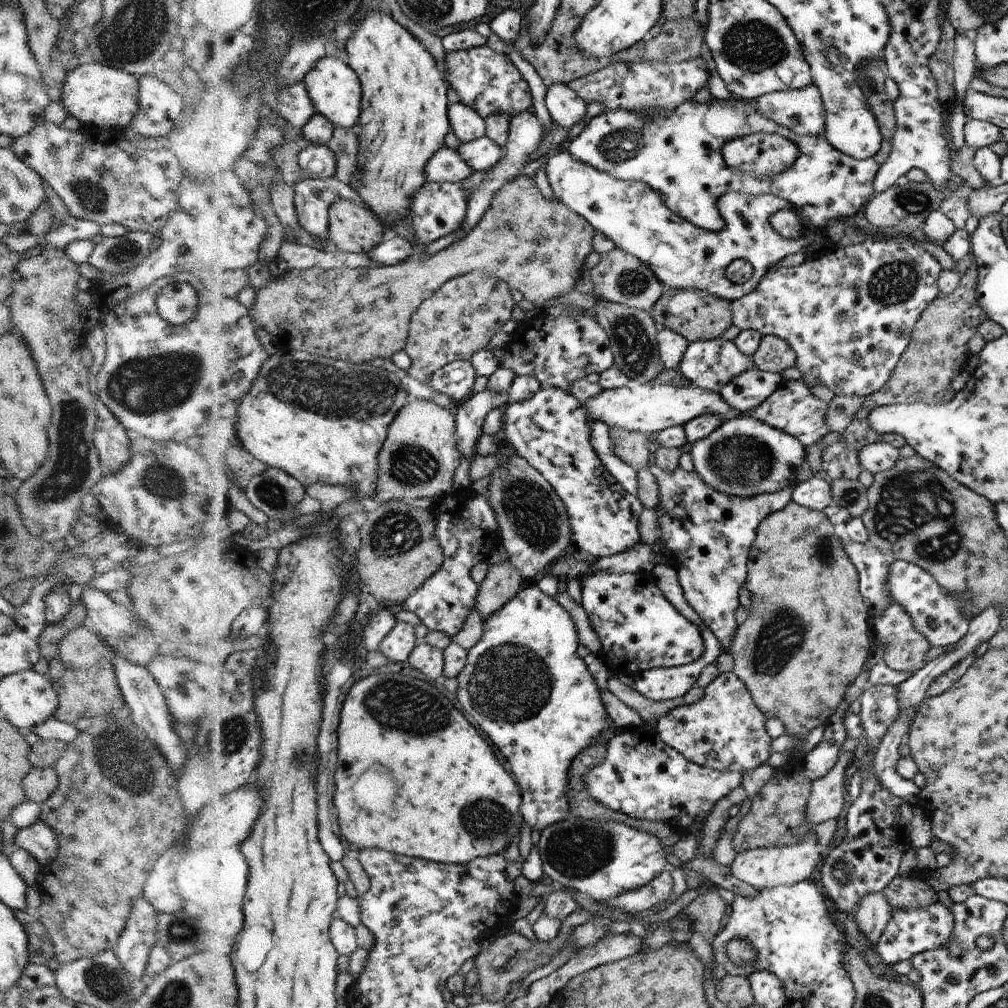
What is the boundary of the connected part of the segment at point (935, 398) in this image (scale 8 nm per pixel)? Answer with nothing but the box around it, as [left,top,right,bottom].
[841,259,987,450]

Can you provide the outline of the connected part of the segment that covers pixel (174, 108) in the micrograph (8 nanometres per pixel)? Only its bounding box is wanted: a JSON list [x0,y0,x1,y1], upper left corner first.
[122,74,183,138]

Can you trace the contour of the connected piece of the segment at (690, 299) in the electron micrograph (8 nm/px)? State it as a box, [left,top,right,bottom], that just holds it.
[652,288,734,344]

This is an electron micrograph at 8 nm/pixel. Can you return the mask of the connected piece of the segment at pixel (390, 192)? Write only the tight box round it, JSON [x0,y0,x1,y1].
[347,11,453,237]

